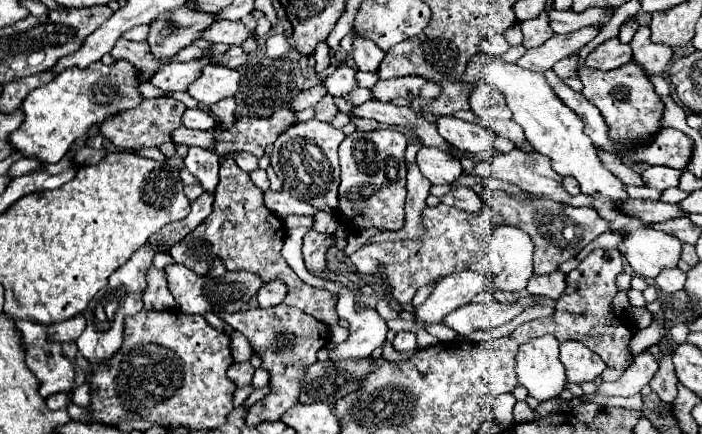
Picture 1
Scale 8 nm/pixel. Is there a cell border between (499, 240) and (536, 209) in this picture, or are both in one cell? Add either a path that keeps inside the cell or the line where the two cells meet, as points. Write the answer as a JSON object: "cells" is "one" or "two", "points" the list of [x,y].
{"cells":"two","points":[[489,236],[496,230],[499,224],[518,226],[521,230],[524,230],[533,239],[533,244],[535,245],[533,254],[534,275]]}

